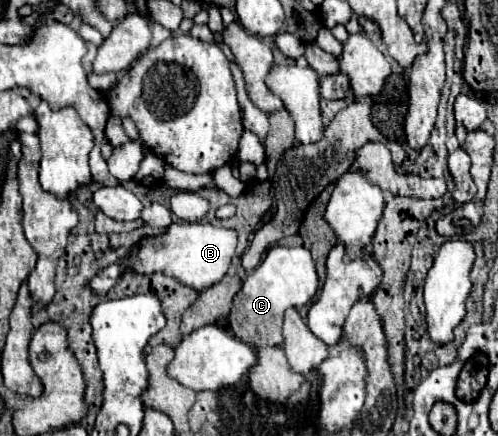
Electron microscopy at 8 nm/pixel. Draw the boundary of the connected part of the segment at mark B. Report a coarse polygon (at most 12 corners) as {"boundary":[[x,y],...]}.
{"boundary":[[171,223],[91,279],[105,295],[125,267],[203,291],[221,281],[237,231]]}

